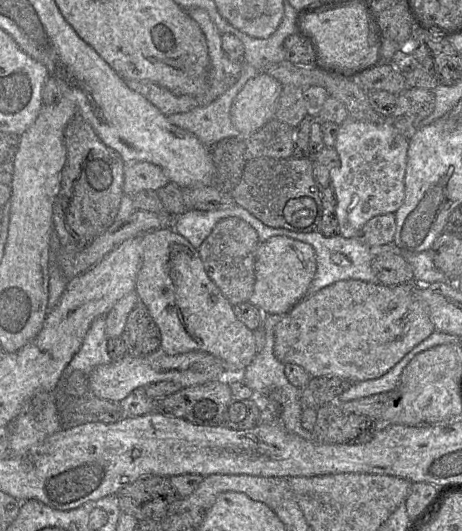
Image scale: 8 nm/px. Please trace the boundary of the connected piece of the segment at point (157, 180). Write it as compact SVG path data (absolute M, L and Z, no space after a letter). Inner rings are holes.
M149 162L125 164L124 194L133 197L143 190L156 191L170 183L164 171Z

